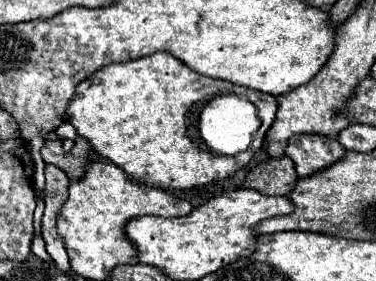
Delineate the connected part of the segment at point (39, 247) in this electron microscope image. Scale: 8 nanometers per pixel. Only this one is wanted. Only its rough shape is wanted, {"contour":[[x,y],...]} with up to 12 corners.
{"contour":[[34,232],[31,252],[43,258],[44,262],[53,262],[46,251],[41,235]]}

